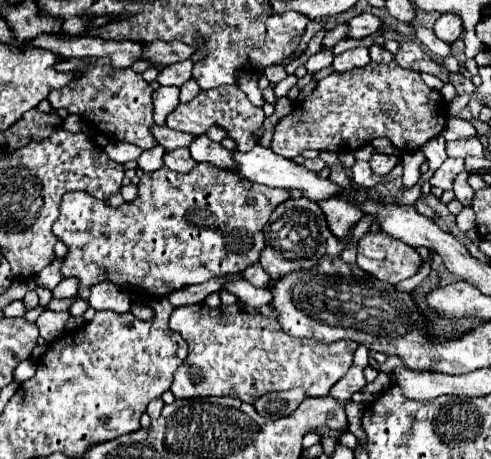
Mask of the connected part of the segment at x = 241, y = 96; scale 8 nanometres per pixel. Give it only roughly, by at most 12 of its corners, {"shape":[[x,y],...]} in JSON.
{"shape":[[237,85],[201,91],[167,115],[167,127],[203,135],[227,129],[245,153],[263,109]]}

